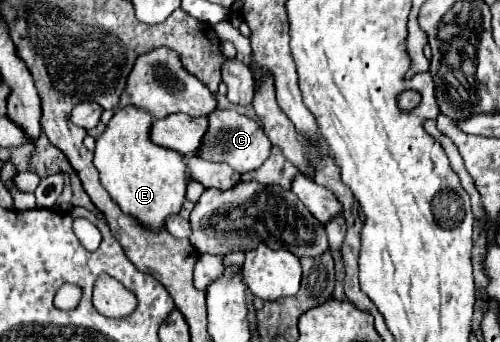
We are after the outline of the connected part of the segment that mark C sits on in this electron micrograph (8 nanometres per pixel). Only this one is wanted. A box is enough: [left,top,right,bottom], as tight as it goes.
[196,109,272,173]

